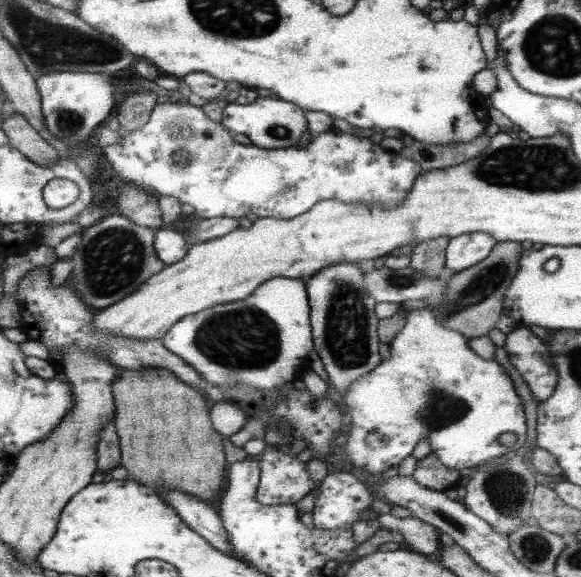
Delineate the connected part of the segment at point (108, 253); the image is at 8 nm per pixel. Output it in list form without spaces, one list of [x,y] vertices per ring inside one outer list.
[[[113,214],[86,228],[81,235],[81,243],[71,257],[74,267],[70,282],[78,290],[78,295],[94,308],[104,309],[136,293],[146,281],[168,266],[158,253],[157,235],[158,230],[144,227],[122,214]]]

